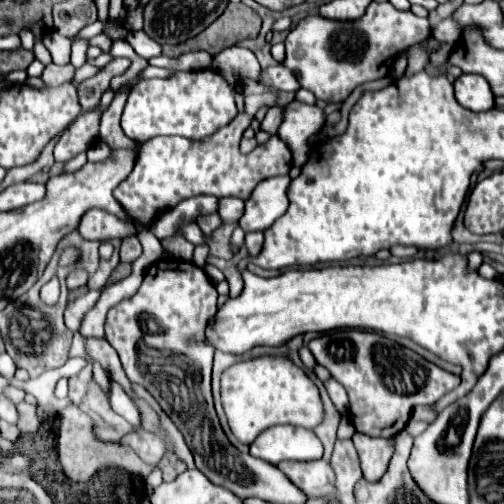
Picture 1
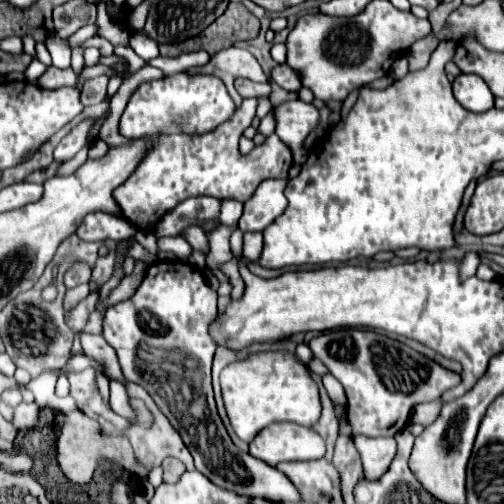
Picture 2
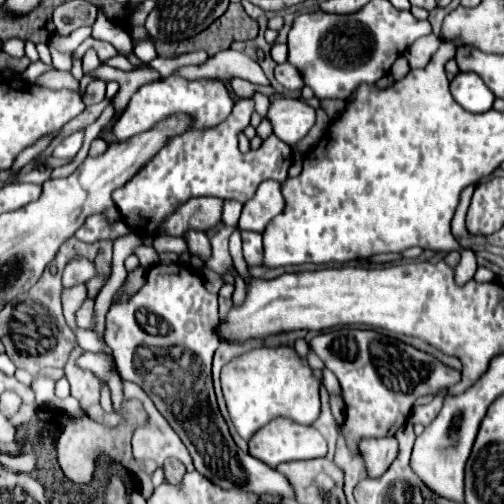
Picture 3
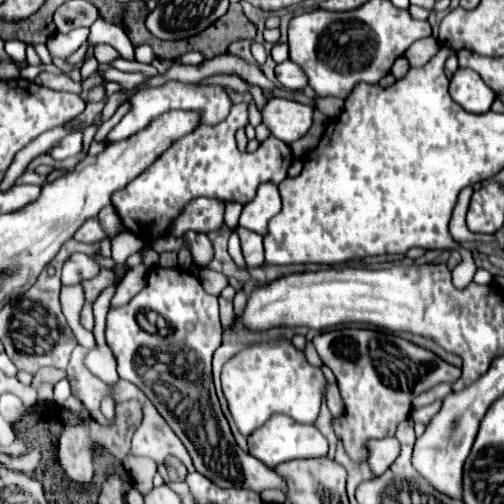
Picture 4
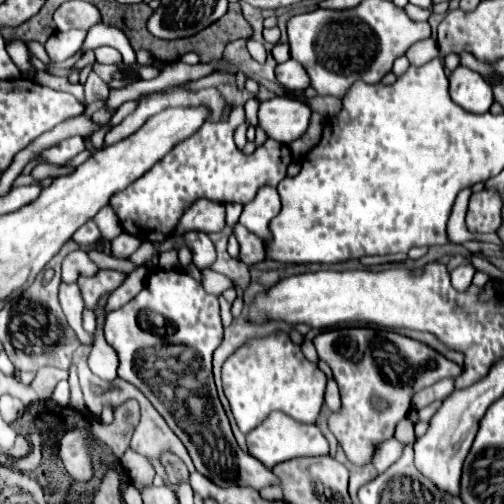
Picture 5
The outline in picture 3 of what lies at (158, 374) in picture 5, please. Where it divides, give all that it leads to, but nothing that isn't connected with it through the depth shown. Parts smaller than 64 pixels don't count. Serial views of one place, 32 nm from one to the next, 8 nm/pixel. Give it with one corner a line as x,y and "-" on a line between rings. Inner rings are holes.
154,264
148,274
144,286
122,304
112,304
106,314
106,330
104,340
112,348
118,372
122,380
134,382
144,388
144,392
152,398
156,408
162,412
162,416
170,422
170,426
176,430
176,434
182,438
184,446
188,448
196,470
206,476
210,482
214,482
220,488
238,488
242,492
252,492
256,496
272,494
280,498
294,498
294,488
290,486
288,478
284,478
278,470
270,468
262,460
250,456
248,452
242,452
230,432
226,422
220,416
214,388
212,388
212,356
216,348
220,346
220,340
214,336
214,326
218,324
218,296
214,292
208,292
204,286
204,280
200,274
192,272
186,264

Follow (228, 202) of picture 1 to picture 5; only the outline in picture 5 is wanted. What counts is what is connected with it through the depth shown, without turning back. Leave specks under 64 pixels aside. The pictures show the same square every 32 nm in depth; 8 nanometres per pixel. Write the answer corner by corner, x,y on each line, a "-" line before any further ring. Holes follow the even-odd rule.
226,204
226,224
232,228
238,218
240,218
240,212
243,210
243,205
241,204

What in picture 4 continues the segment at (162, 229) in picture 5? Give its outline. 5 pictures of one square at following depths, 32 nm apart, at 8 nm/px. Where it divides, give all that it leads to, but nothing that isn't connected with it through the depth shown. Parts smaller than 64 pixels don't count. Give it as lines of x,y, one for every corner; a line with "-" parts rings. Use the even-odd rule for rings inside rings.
242,102
232,105
231,112
218,126
204,126
204,128
196,128
194,132
178,138
176,142
172,142
172,146
162,152
138,178
134,178
126,188
114,192
114,208
120,214
122,224
136,234
138,238
148,238
148,242
164,236
168,232
170,220
176,218
176,214
180,214
180,210
188,204
188,200
198,198
198,196
208,196
208,198
218,198
222,202
240,202
246,204
254,198
258,186
262,182
272,180
274,184
282,182
288,176
288,168
292,164
292,150
288,144
284,144
282,140
276,140
274,136
270,136
268,140
264,140
260,144
260,148
256,152
240,152
236,148
236,130
244,127
244,123
248,117
248,102

